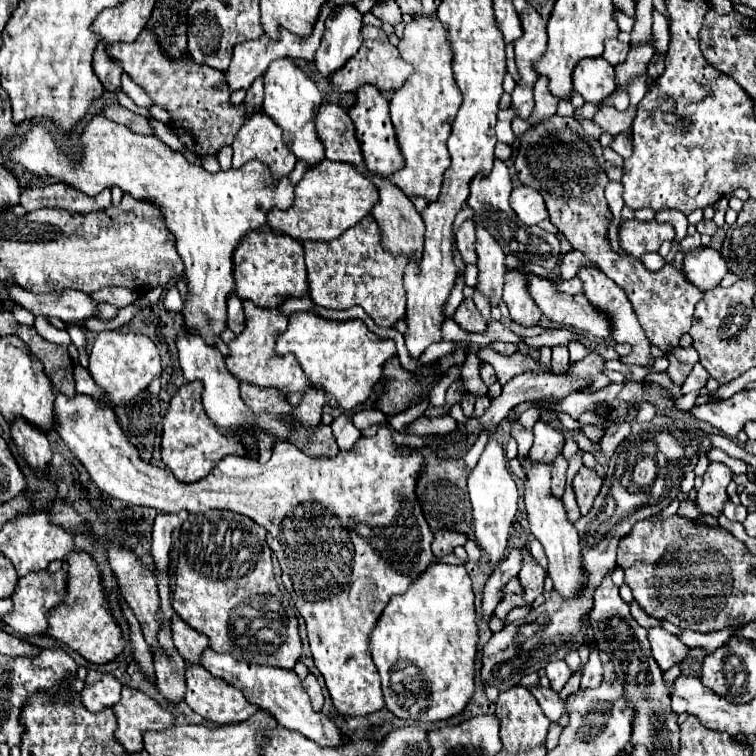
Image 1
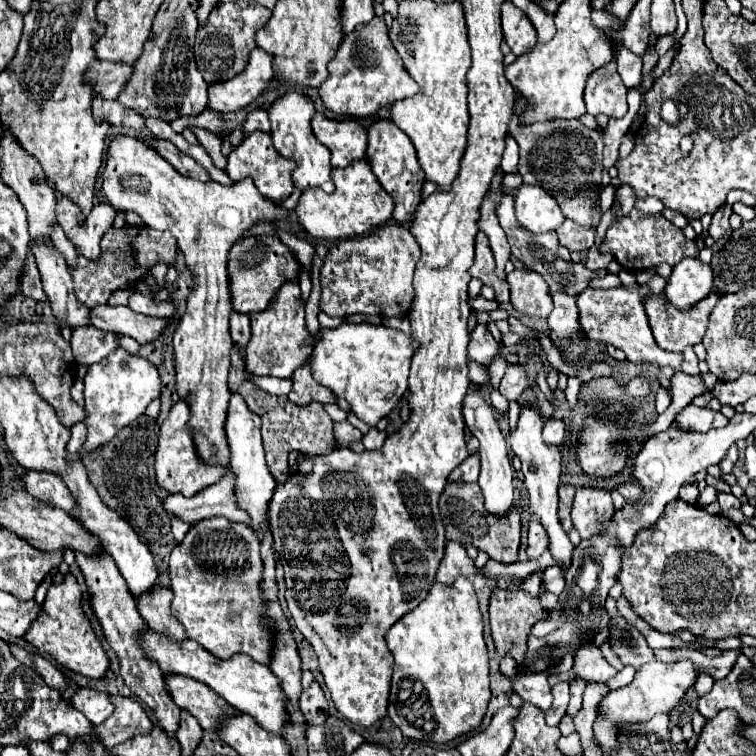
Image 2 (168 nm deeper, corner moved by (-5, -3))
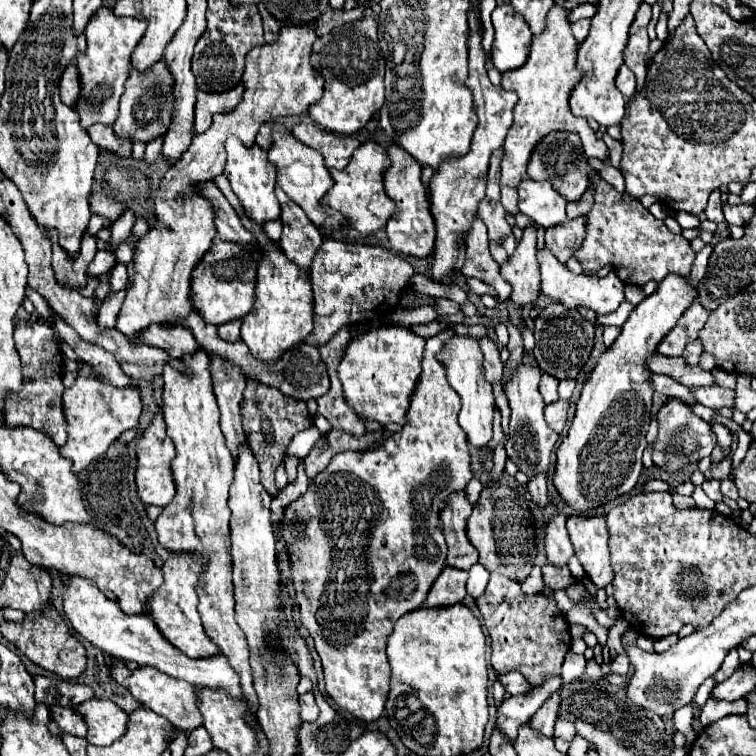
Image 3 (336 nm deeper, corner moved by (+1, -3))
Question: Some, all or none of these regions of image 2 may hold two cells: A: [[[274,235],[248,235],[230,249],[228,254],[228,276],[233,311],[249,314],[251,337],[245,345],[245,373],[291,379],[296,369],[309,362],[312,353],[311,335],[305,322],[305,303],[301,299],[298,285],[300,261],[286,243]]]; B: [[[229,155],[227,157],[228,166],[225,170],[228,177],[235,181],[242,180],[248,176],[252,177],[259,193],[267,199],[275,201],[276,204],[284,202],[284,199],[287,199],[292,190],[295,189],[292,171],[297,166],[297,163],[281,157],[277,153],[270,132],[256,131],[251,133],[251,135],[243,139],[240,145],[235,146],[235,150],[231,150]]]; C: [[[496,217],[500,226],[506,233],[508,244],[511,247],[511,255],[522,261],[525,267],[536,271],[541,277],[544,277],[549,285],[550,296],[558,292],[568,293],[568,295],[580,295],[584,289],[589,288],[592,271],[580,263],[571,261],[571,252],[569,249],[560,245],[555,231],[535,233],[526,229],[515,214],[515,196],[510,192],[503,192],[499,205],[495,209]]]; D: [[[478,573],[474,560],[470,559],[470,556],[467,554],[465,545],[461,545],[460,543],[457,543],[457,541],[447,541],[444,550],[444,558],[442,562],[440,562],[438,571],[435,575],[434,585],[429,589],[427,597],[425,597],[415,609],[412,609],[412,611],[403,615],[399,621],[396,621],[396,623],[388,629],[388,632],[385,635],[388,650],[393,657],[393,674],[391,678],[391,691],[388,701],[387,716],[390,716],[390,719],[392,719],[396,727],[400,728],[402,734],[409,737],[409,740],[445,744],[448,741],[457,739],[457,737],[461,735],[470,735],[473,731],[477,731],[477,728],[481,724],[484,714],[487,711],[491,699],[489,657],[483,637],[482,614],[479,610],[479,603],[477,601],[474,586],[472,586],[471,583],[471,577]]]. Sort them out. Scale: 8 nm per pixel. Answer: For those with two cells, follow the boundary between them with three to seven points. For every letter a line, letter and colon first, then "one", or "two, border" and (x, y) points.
A: two, border (297, 284), (293, 281), (286, 282), (275, 293), (264, 310), (252, 311), (249, 314)
B: one
C: one
D: two, border (470, 578), (465, 575), (459, 575), (449, 584), (435, 582)

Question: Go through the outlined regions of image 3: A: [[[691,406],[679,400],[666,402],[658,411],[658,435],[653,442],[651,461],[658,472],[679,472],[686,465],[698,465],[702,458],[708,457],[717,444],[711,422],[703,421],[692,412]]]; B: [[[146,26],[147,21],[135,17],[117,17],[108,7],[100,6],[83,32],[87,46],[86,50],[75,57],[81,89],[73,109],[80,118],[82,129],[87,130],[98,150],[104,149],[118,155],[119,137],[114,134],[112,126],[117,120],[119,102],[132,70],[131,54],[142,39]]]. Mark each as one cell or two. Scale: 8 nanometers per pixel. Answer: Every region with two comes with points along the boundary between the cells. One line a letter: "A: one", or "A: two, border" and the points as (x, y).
A: one
B: two, border (111, 126), (97, 123), (87, 130)

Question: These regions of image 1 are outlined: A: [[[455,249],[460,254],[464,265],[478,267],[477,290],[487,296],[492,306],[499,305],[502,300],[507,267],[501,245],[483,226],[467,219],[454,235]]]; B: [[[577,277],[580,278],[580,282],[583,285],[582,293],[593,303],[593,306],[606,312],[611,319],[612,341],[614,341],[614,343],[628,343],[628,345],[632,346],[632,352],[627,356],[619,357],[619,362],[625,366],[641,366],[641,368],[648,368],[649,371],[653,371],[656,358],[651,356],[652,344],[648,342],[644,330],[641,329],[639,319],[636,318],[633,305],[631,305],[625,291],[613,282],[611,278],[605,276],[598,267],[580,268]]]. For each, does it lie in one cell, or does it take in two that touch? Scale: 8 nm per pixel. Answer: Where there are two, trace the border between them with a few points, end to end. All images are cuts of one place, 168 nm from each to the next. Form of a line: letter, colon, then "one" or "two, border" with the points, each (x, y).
A: two, border (475, 223), (474, 248), (477, 256), (476, 264)
B: one

